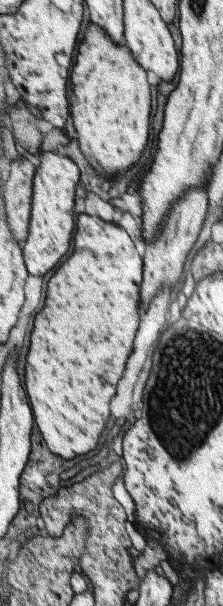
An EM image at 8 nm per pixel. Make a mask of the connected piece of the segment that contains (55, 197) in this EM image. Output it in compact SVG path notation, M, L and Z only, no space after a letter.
M44 151L41 161L35 179L31 234L23 243L32 275L48 275L72 251L72 241L76 233L76 195L78 183L82 182L80 164L68 155L62 156L57 151Z

